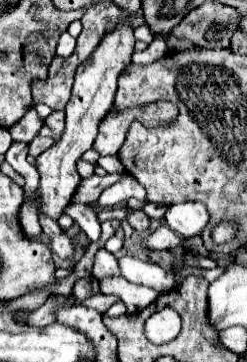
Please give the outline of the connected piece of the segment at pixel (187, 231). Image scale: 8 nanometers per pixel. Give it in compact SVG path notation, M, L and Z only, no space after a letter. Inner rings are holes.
M181 203L171 205L165 213L165 221L171 229L183 231L183 237L199 235L199 231L207 225L207 209L201 203Z

